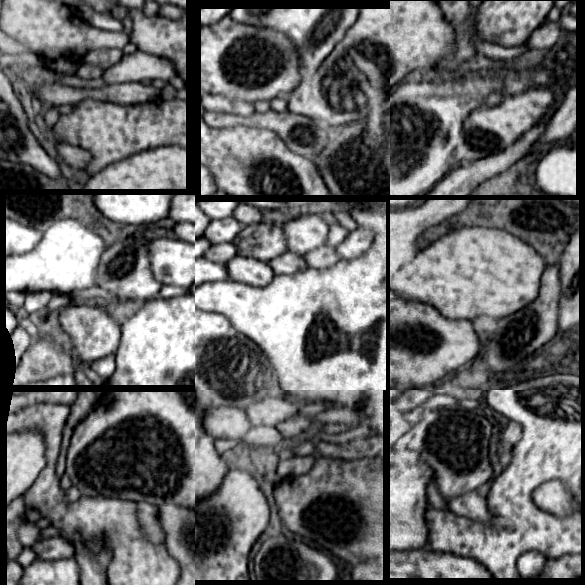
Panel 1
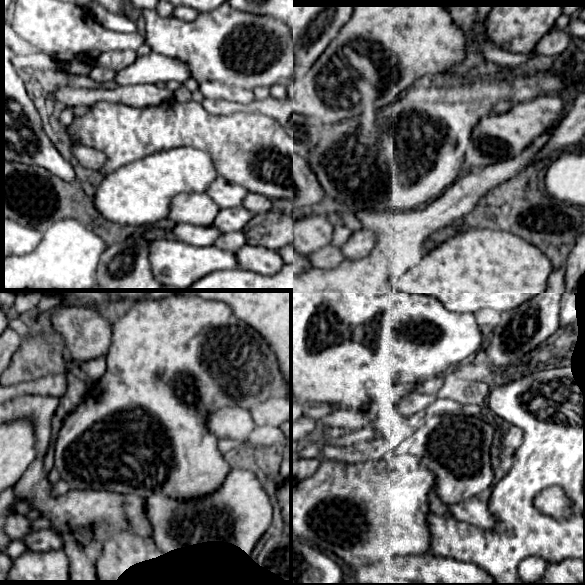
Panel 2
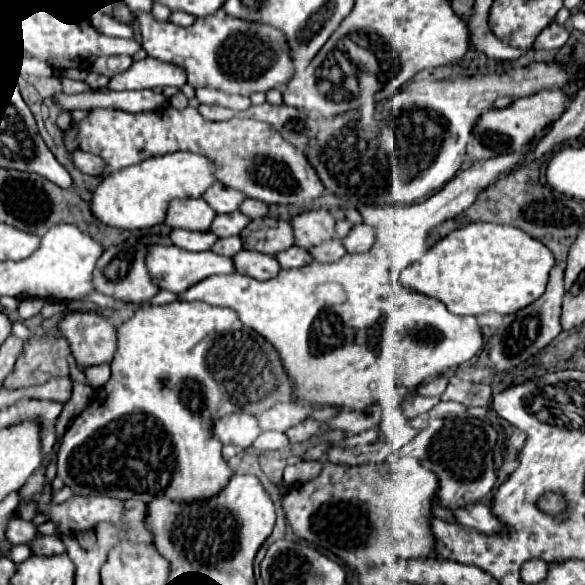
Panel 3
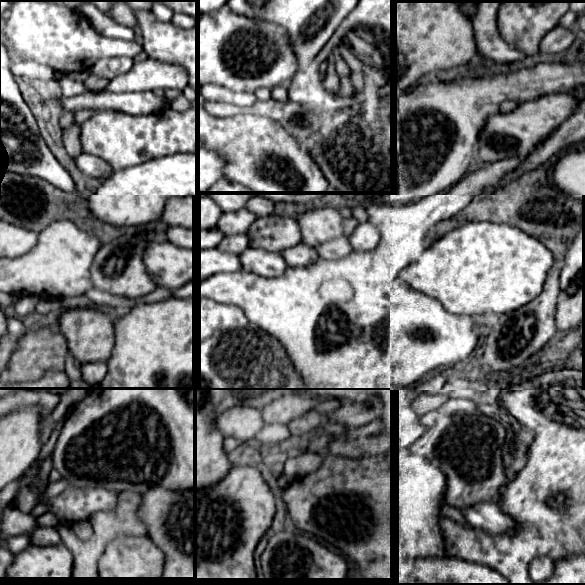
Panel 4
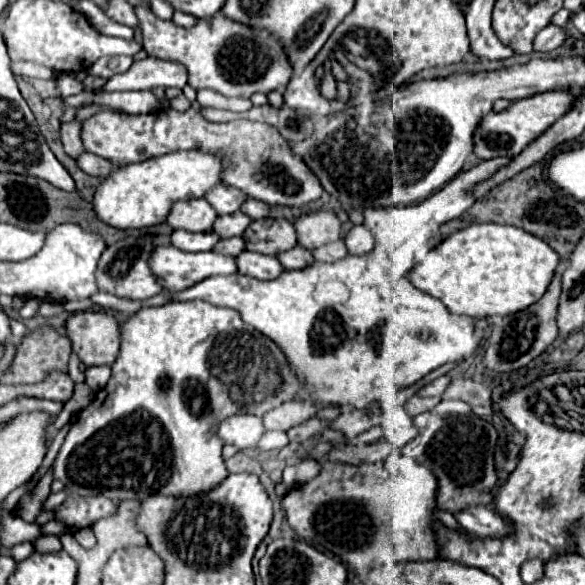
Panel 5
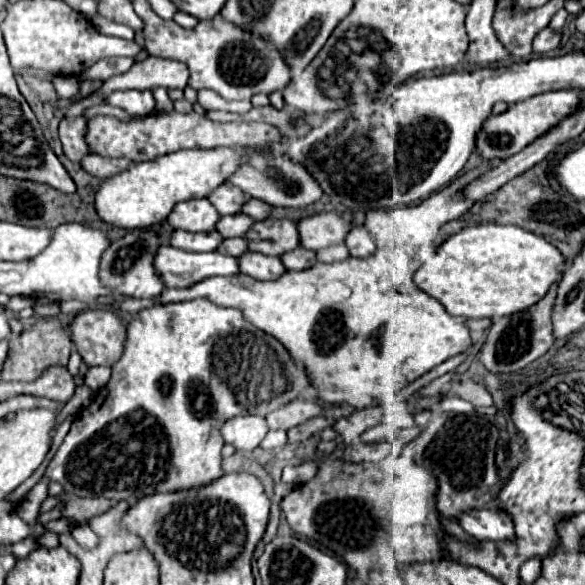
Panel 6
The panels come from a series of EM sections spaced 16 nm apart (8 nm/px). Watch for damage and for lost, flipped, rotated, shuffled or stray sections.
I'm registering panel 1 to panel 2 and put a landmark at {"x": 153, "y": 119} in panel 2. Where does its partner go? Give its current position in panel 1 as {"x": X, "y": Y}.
{"x": 140, "y": 118}

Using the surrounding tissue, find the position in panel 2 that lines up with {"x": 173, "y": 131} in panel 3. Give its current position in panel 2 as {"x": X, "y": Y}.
{"x": 177, "y": 126}

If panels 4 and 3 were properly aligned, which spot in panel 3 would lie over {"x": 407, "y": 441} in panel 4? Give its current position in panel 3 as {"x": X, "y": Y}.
{"x": 399, "y": 443}

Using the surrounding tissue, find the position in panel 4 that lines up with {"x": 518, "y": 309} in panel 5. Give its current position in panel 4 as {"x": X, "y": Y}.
{"x": 515, "y": 308}

